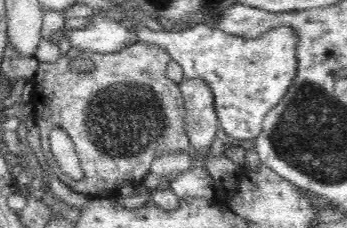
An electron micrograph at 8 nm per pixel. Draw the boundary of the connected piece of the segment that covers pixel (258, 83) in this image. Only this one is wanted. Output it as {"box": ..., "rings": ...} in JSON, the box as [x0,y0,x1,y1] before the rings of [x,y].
{"box":[130,17,298,140],"rings":[[[137,17],[130,21],[136,43],[166,49],[181,65],[183,77],[199,78],[211,86],[220,131],[238,140],[253,139],[259,135],[265,116],[285,97],[297,73],[298,37],[290,27],[271,29],[259,39],[245,39],[203,23],[173,32],[151,30]]]}

